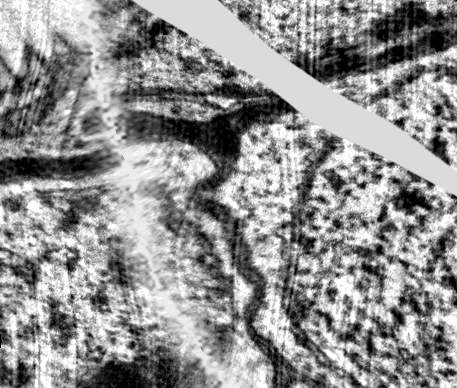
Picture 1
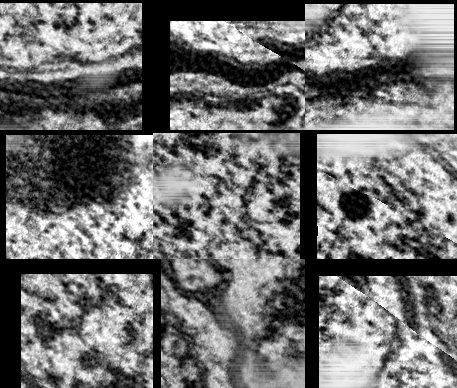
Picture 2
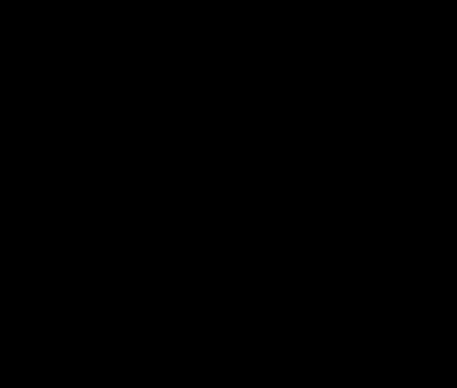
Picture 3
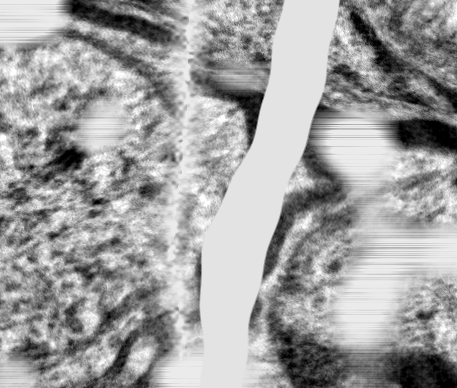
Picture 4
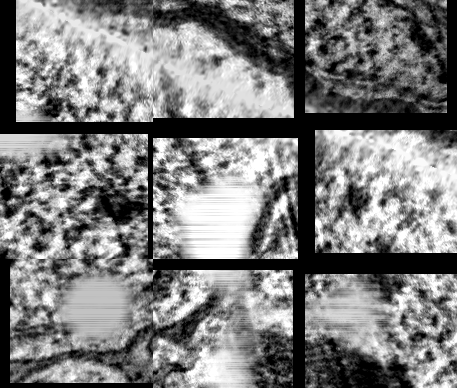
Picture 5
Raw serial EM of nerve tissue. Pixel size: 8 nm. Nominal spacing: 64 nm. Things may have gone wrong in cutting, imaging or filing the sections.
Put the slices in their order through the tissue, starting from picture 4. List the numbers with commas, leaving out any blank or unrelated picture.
4, 1, 2, 5

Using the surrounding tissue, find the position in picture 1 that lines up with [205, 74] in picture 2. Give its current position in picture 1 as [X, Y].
[183, 120]

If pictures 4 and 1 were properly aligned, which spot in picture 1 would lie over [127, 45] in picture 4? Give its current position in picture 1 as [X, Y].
[392, 77]

